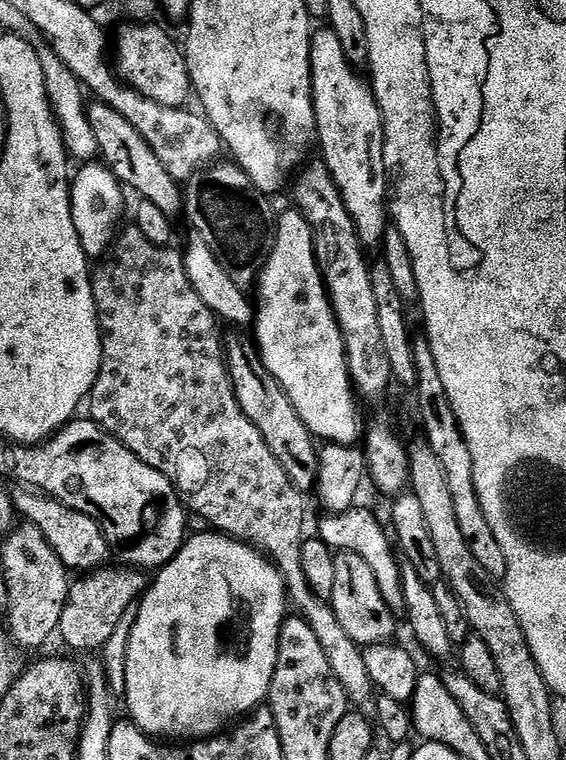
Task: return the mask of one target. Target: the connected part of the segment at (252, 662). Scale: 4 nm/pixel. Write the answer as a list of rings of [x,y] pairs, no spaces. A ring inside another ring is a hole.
[[[215,530],[204,531],[208,532],[200,532],[197,536],[189,535],[180,547],[180,553],[155,573],[156,580],[154,576],[148,585],[148,591],[139,601],[138,618],[130,630],[130,642],[126,650],[126,686],[122,699],[128,703],[127,715],[147,736],[167,738],[172,742],[191,742],[215,736],[225,731],[233,722],[255,712],[267,701],[270,682],[274,678],[278,662],[278,638],[290,608],[284,579],[263,552],[257,552],[252,545],[245,544],[242,540],[233,540],[231,536],[225,536]]]

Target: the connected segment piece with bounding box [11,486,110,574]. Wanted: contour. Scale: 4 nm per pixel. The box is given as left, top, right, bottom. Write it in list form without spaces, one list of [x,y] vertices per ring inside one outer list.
[[[23,486],[11,489],[12,507],[21,521],[38,526],[42,530],[42,538],[50,544],[54,554],[58,556],[64,565],[76,574],[87,574],[95,569],[103,568],[110,560],[110,545],[98,522],[90,518],[90,514],[82,514],[78,510],[70,510],[62,502],[54,498]]]

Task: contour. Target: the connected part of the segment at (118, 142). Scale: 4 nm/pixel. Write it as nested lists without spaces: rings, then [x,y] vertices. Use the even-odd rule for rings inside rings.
[[[100,101],[91,103],[86,111],[95,140],[99,144],[101,161],[115,174],[121,185],[128,190],[133,188],[139,199],[154,202],[158,210],[162,210],[170,218],[175,217],[175,212],[179,213],[184,207],[181,185],[166,170],[166,166],[162,166],[162,162],[158,161],[158,156],[138,134],[138,130],[135,130],[130,122],[126,122],[122,114]]]

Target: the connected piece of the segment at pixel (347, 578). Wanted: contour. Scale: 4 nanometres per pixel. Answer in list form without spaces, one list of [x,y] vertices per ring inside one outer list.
[[[337,551],[334,555],[334,590],[330,603],[338,622],[346,630],[346,635],[354,638],[361,649],[375,644],[386,644],[397,639],[397,613],[386,606],[382,598],[382,590],[378,590],[378,578],[374,578],[374,570],[370,570],[370,562],[366,558],[358,558],[353,552]]]

